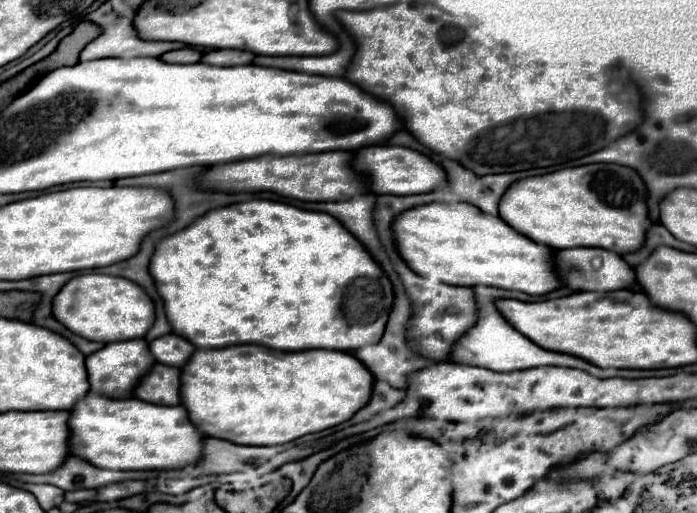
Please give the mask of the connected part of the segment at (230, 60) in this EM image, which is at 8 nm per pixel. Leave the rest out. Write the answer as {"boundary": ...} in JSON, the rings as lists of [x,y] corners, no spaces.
{"boundary":[[[219,49],[219,51],[209,51],[201,59],[201,63],[209,65],[221,65],[221,67],[233,67],[233,65],[249,65],[253,63],[255,53],[249,51],[237,51],[237,49]]]}

